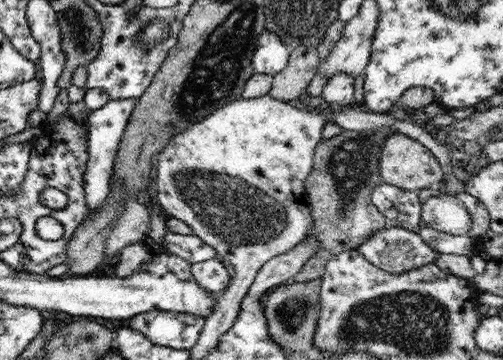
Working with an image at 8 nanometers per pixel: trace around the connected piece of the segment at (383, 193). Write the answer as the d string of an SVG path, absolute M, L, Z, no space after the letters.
M382 182L371 193L371 200L382 213L390 226L418 230L422 225L422 203L418 192Z

